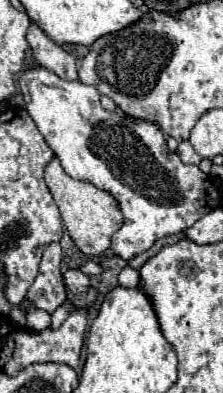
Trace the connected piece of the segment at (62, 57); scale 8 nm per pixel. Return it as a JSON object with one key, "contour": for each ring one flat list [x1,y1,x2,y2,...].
{"contour":[[37,24,29,26,27,40,33,48,35,60,43,68,55,72,63,80,77,80,77,60,69,52,65,52,61,46,57,46,51,38,47,38]]}

